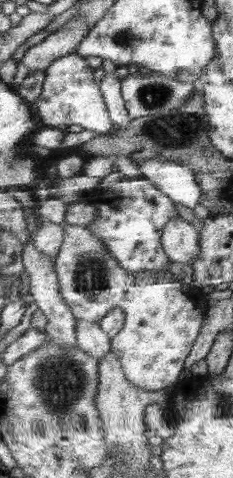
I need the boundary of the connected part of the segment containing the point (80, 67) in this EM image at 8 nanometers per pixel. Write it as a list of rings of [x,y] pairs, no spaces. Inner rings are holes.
[[[75,52],[51,62],[51,66],[44,72],[43,90],[37,99],[40,125],[55,128],[61,125],[78,125],[97,135],[109,135],[117,130],[118,127],[110,118],[100,84],[95,82],[93,68],[89,66],[88,59]]]

